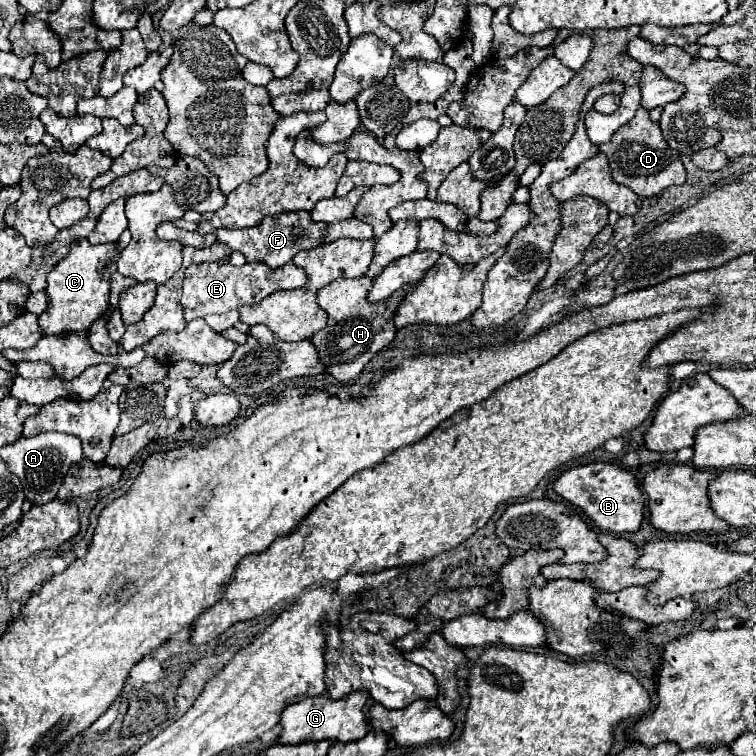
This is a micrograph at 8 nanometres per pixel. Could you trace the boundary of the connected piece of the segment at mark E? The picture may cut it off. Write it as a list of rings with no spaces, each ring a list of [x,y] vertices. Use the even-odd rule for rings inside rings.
[[[246,262],[240,268],[232,264],[192,264],[186,268],[180,302],[184,306],[184,318],[186,322],[190,322],[208,314],[224,314],[228,310],[236,310],[242,304],[258,304],[278,290],[302,288],[306,286],[306,282],[306,270],[296,266],[294,262],[288,262],[280,268],[270,268],[262,262]]]

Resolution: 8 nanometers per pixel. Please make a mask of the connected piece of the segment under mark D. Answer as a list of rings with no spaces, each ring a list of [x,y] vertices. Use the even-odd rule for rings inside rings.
[[[638,108],[636,116],[628,124],[618,128],[610,142],[600,144],[600,152],[604,152],[610,160],[614,182],[628,186],[640,198],[658,194],[674,184],[684,184],[686,180],[686,170],[682,162],[672,156],[672,150],[666,144],[660,126],[650,120],[646,108]]]

